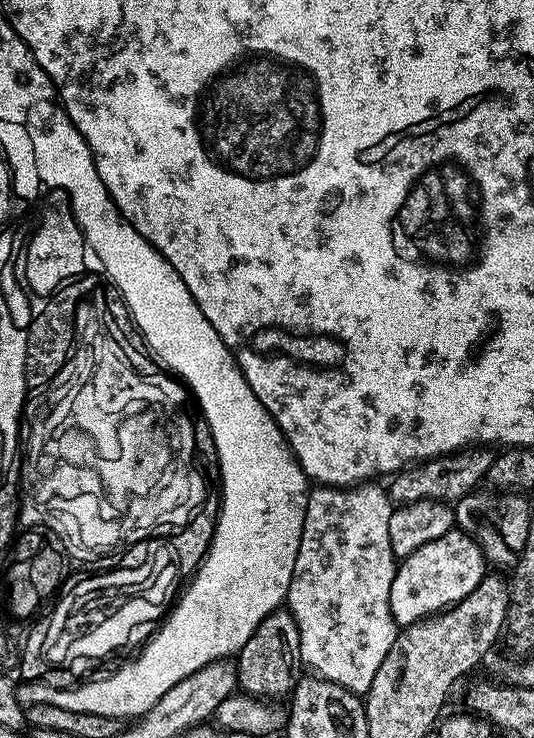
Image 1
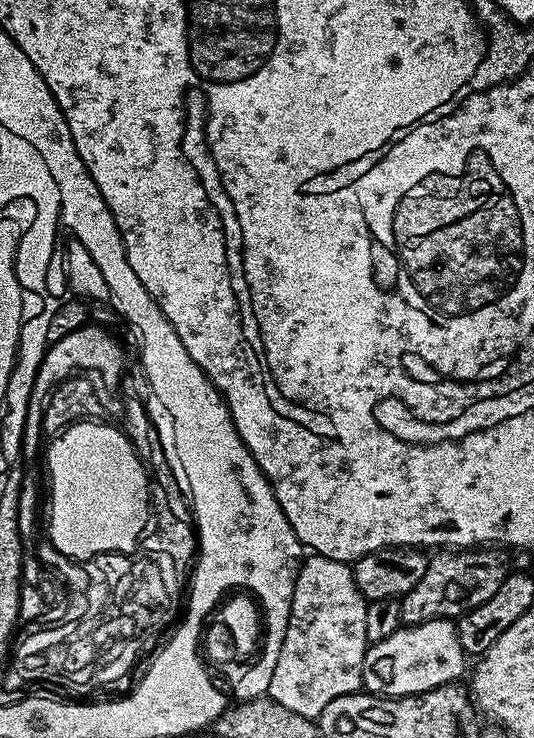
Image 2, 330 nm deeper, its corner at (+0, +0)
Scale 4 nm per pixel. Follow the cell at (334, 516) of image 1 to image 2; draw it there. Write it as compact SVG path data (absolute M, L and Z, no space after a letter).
M309 555L300 565L286 638L278 662L274 662L267 695L278 702L278 706L294 710L294 714L319 718L334 698L361 691L364 655L370 647L366 638L368 605L369 601L358 590L351 563Z

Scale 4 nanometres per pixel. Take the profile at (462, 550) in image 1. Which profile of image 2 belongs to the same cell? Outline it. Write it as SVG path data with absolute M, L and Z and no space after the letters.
M449 618L446 620L427 620L421 624L401 626L390 638L382 638L382 642L372 644L364 655L364 683L363 691L374 696L413 696L422 694L426 690L434 690L443 684L455 684L464 672L466 654L460 645L457 621Z

